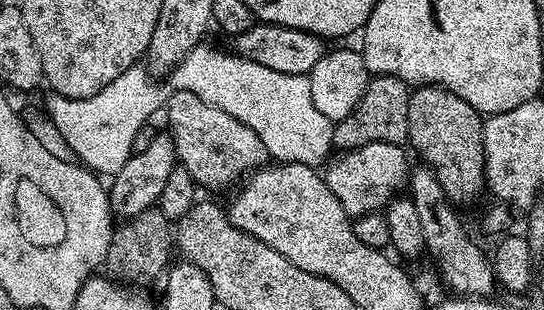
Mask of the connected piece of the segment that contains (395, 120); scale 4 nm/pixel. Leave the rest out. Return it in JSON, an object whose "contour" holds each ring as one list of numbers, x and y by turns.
{"contour":[[374,75,366,84,362,100,338,123,334,124,333,146,339,152,354,151,369,143,405,144,409,140,408,133,408,101,411,88,403,79,395,75]]}

